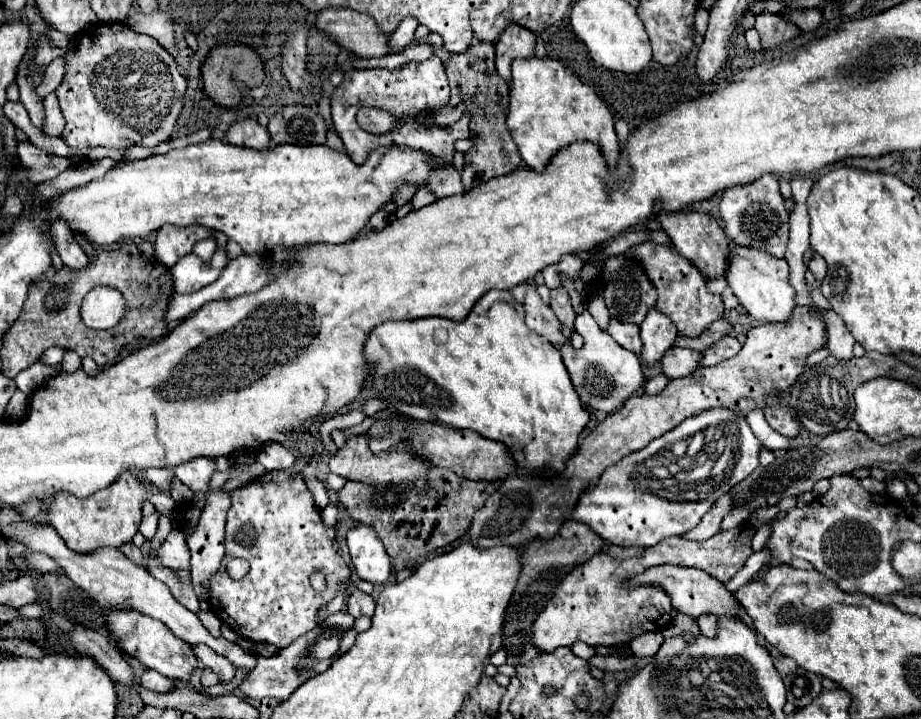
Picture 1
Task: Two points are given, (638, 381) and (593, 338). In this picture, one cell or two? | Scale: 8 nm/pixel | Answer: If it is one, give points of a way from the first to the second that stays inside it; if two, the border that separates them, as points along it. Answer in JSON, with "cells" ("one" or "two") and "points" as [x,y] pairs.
{"cells":"one","points":[[629,362]]}

